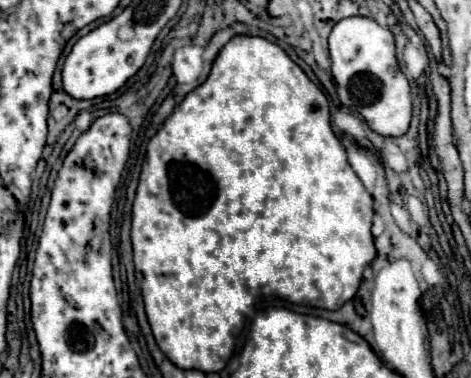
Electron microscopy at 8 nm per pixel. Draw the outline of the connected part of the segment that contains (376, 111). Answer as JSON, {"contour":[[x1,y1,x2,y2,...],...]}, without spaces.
{"contour":[[363,16,343,18,329,34,329,52,341,104,351,106,351,110,363,116,369,128,381,136,405,134,411,122,411,88,395,58,393,32]]}

